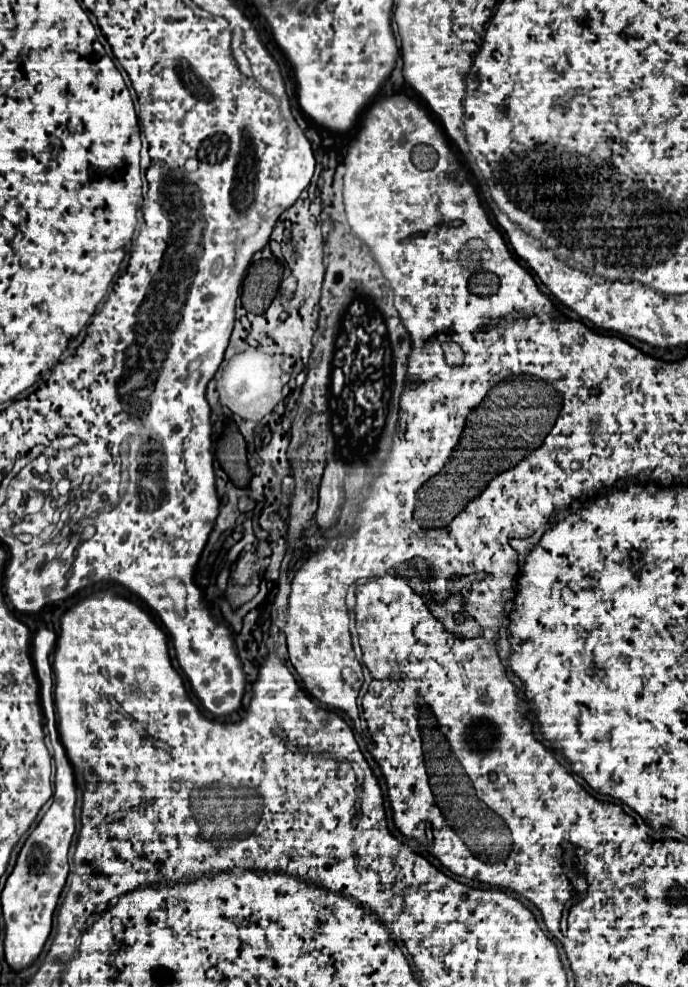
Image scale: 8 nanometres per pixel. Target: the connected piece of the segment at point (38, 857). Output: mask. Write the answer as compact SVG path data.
M51 732L53 759L55 759L55 791L53 803L49 811L43 815L39 825L27 837L23 849L19 851L17 863L7 877L1 903L3 903L3 921L5 921L5 961L13 971L21 971L33 965L33 961L41 955L43 945L51 931L51 917L57 907L57 899L65 885L69 863L67 851L71 845L71 837L75 833L76 820L73 815L77 795L75 779L71 763L65 755L64 747L56 732Z

